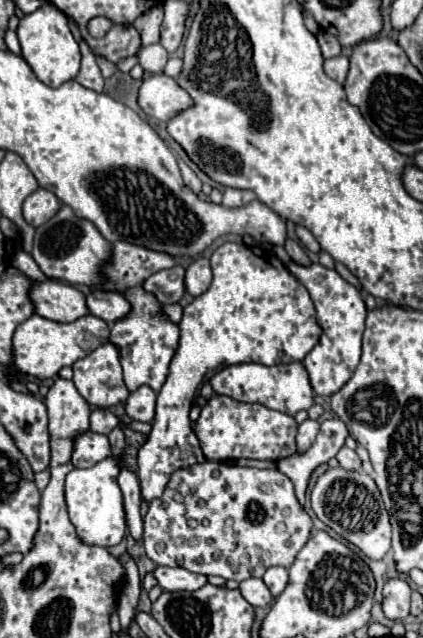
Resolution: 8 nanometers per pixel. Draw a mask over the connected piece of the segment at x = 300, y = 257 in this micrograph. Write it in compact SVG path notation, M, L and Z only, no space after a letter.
M286 239L284 249L286 249L286 253L290 255L292 261L296 261L296 263L300 263L300 265L310 265L310 259L308 259L306 253L302 251L300 243L296 243L296 241L292 241L292 239Z

